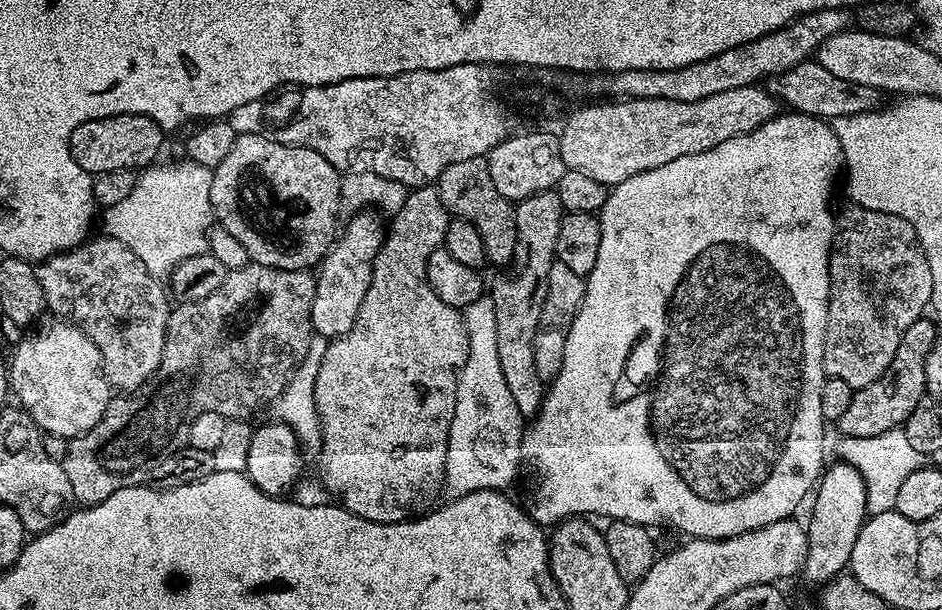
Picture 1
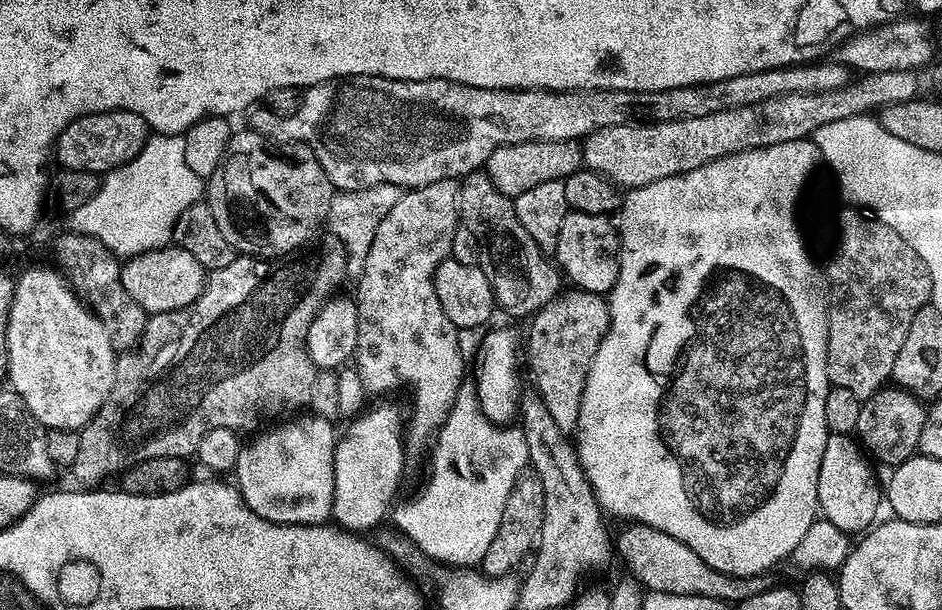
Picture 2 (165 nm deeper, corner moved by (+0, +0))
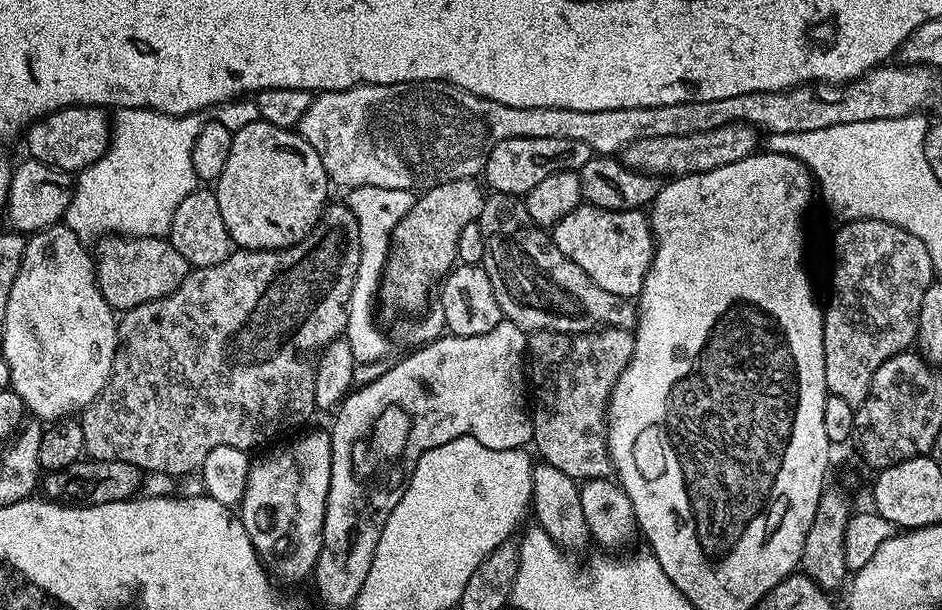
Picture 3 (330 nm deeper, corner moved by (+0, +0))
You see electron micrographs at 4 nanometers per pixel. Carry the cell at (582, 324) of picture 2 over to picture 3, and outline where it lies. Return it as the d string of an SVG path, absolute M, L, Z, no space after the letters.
M598 328L595 332L533 332L528 336L527 363L532 368L530 380L530 415L532 444L540 451L539 459L558 466L562 474L570 474L577 482L606 479L613 475L612 459L608 453L608 399L622 370L632 357L634 336L625 328Z

